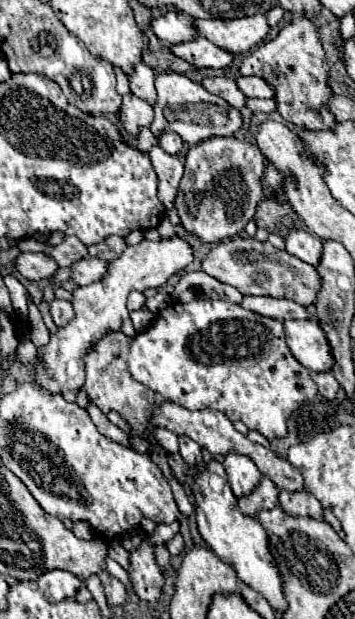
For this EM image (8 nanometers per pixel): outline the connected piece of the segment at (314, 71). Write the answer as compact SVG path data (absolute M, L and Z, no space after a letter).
M306 17L292 19L274 39L270 39L270 43L264 43L252 51L242 61L240 75L258 75L270 81L270 85L276 89L278 113L300 129L330 129L330 125L336 123L334 115L326 107L328 99L332 97L332 89L328 85L324 49L318 29Z

